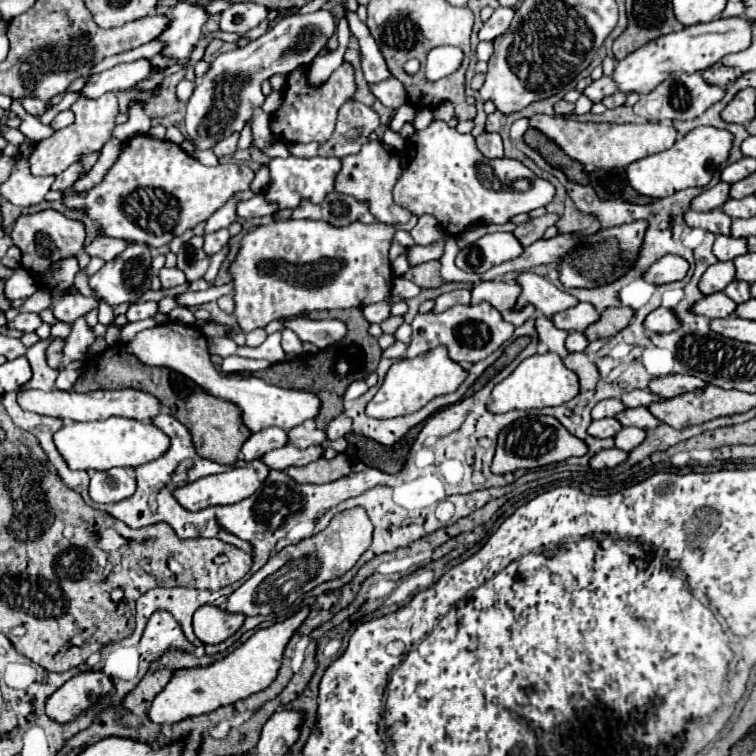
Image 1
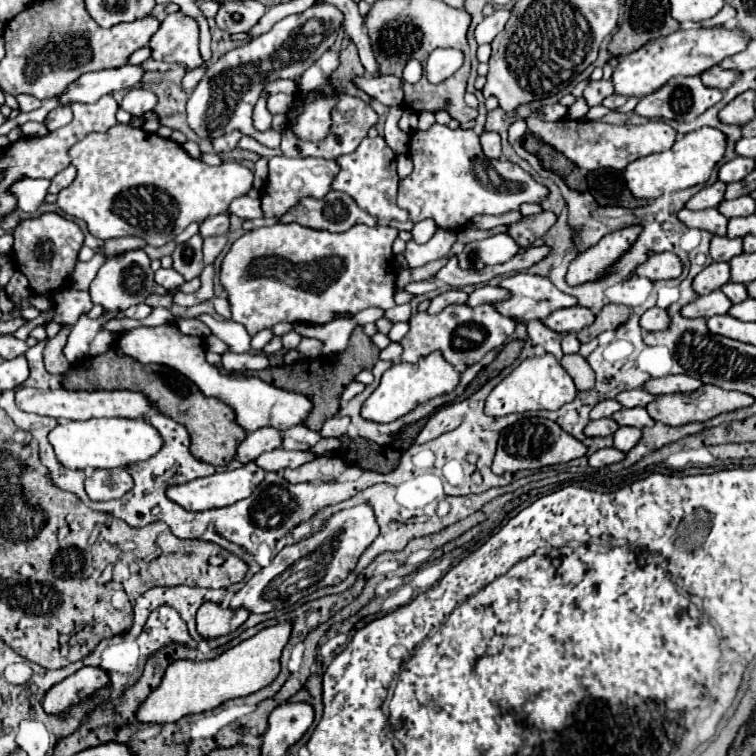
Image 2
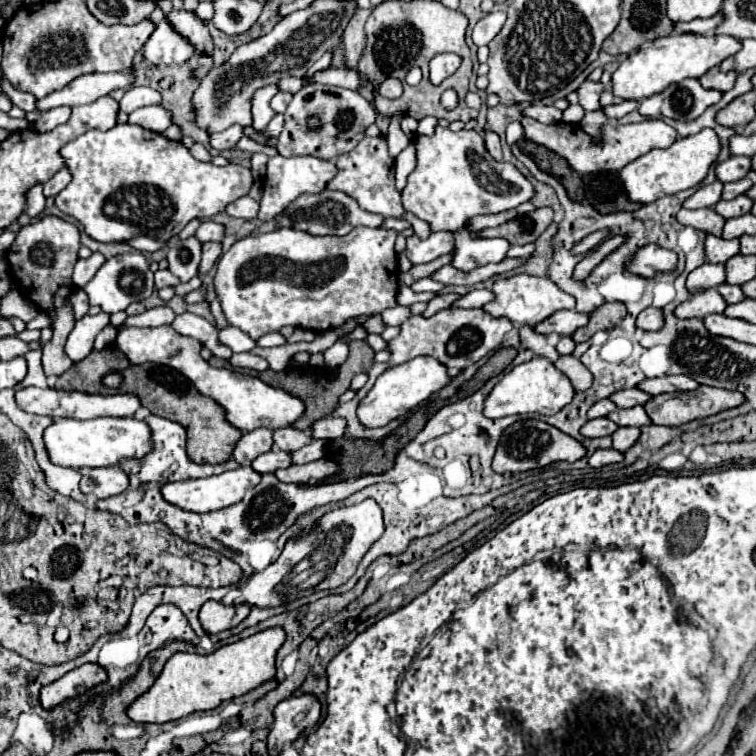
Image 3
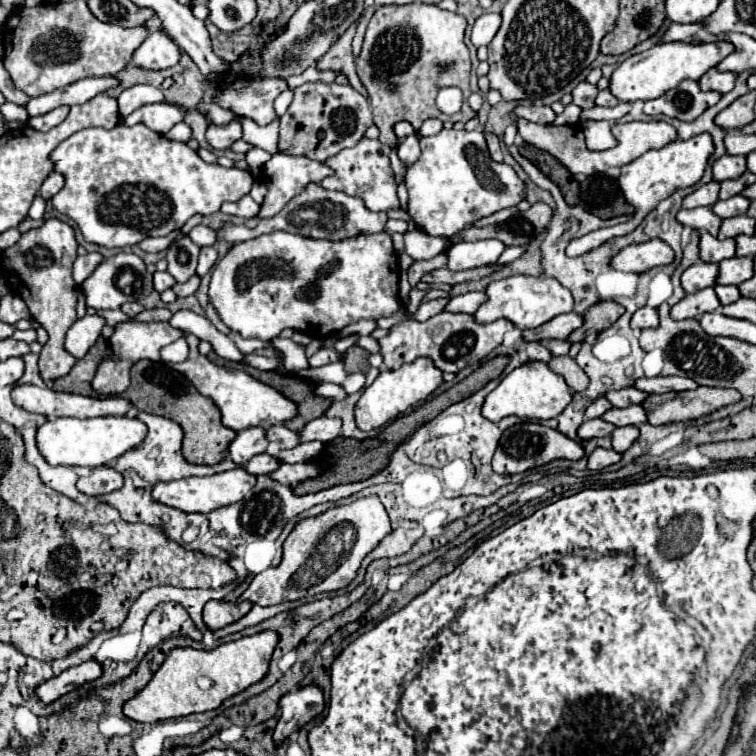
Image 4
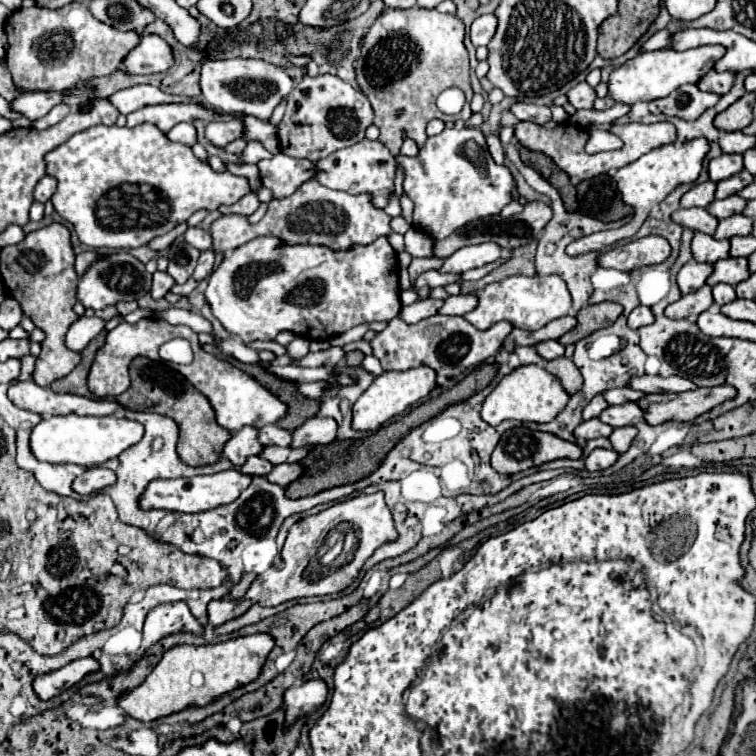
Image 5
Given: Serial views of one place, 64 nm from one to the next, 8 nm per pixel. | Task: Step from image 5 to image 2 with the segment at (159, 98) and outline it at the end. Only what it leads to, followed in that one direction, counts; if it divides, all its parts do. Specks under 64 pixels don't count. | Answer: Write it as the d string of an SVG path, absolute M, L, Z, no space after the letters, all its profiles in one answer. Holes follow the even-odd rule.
M134 88L134 90L130 90L130 92L124 96L122 108L124 108L126 112L130 112L132 116L132 121L130 122L132 128L142 128L142 126L146 124L146 122L140 120L138 116L144 116L146 112L150 112L152 106L154 106L154 102L156 102L156 96L154 96L152 92L148 92L148 90L140 90L140 88Z

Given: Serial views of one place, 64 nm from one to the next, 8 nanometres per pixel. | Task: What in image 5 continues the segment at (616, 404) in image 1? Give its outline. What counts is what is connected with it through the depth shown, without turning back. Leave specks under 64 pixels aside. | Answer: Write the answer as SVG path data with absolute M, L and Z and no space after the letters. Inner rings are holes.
M598 394L598 396L594 396L590 402L588 402L588 406L584 408L584 412L582 412L582 418L584 420L590 420L590 418L596 418L596 416L600 416L600 412L602 410L606 410L610 404L606 404L606 400L604 400L604 396L602 394Z

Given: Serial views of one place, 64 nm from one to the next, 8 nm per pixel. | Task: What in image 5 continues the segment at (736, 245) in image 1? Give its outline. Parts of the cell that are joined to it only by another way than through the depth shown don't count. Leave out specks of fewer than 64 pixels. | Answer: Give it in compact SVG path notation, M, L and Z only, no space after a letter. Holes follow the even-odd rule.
M696 232L694 240L692 240L692 254L698 262L714 264L714 262L730 256L730 240L716 240L714 236Z

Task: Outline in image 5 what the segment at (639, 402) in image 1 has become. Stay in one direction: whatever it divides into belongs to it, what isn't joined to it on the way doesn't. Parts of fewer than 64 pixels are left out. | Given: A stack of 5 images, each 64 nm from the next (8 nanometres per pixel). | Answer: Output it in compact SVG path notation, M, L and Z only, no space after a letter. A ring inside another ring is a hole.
M624 386L624 388L612 388L612 390L606 390L604 392L604 398L608 404L626 404L626 402L638 402L640 398L644 396L644 392L636 392L632 390L630 386Z

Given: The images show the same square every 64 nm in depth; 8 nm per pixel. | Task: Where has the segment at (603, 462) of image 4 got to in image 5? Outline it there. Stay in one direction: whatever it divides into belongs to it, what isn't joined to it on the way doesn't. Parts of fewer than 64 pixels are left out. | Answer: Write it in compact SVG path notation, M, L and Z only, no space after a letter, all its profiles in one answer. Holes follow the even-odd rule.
M596 448L596 450L586 458L586 470L590 470L590 472L598 472L598 470L610 468L616 460L618 460L618 454L616 454L614 450Z

